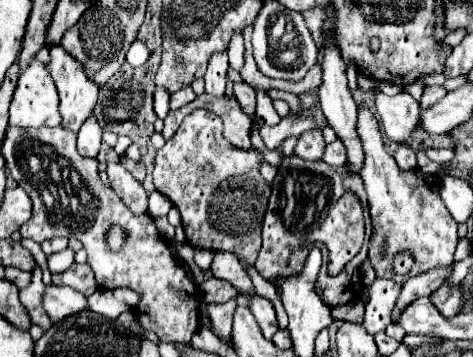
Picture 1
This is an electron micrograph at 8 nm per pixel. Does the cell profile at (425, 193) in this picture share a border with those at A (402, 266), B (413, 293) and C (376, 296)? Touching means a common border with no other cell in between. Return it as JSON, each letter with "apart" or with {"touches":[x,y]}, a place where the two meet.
{"A":{"touches":[411,265]},"B":{"touches":[429,270]},"C":{"touches":[386,278]}}

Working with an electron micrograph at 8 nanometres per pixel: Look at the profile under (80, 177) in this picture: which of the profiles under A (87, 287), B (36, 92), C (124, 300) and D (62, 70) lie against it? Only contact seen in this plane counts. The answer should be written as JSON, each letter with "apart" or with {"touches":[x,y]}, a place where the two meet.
{"A":{"touches":[93,274]},"B":{"touches":[33,127]},"C":{"touches":[125,287]},"D":{"touches":[68,129]}}

